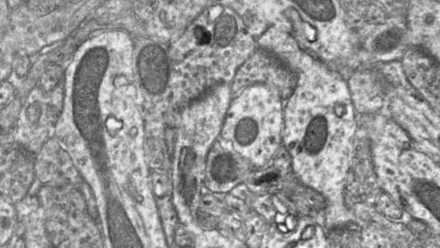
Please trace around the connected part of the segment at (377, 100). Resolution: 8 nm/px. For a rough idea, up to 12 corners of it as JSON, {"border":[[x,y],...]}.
{"border":[[401,61],[349,73],[357,114],[386,112],[386,90],[401,87],[423,98]]}

